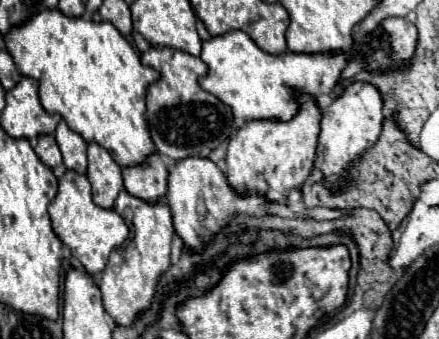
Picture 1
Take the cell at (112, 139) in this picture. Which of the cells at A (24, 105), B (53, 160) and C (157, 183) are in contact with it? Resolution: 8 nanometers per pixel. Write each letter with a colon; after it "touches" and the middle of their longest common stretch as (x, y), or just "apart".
A: touches (39, 98)
B: apart
C: touches (139, 162)

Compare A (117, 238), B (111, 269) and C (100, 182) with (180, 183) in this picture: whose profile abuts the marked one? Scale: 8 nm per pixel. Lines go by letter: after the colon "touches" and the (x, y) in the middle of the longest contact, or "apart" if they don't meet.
A: apart
B: touches (170, 214)
C: apart

